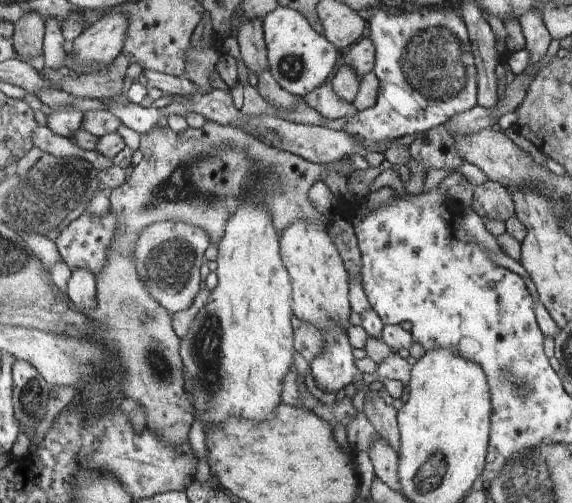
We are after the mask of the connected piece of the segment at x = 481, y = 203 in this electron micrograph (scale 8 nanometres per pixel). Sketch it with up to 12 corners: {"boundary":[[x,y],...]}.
{"boundary":[[495,181],[475,186],[470,206],[481,218],[516,214],[512,194]]}

